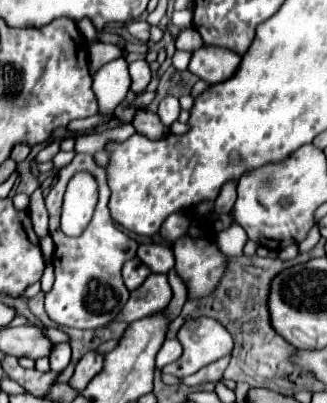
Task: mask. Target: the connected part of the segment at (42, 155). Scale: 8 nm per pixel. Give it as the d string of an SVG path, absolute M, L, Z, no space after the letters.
M55 141L55 143L47 145L45 149L41 149L41 151L37 153L35 161L37 161L37 163L45 163L45 161L51 161L51 159L53 159L53 155L55 155L57 151L59 151L59 141Z

